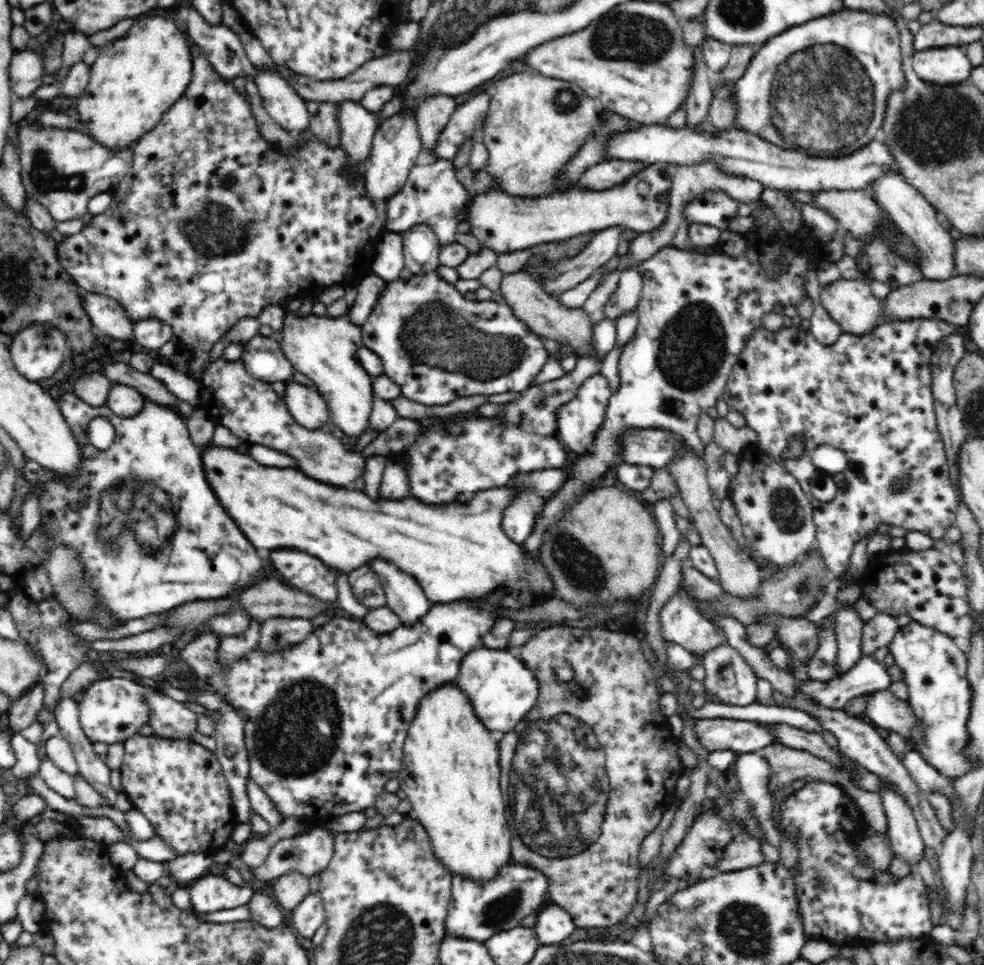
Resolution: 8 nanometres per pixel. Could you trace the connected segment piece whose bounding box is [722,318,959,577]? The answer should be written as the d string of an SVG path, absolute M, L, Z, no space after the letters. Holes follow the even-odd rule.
M916 318L916 319L900 319L890 320L885 324L872 329L871 333L863 335L855 335L850 333L840 334L840 338L832 344L832 346L823 345L818 342L810 331L802 329L801 326L793 325L792 327L782 327L776 331L767 330L765 327L760 327L755 330L755 333L747 340L742 353L740 353L739 361L733 366L728 384L725 386L722 399L727 403L729 411L738 412L744 419L746 425L756 431L758 442L756 443L765 454L770 458L780 462L789 474L792 474L800 483L805 495L811 499L813 504L813 521L816 525L816 548L824 557L827 568L831 576L843 577L846 572L846 567L850 562L854 546L865 537L872 535L880 524L895 526L896 528L905 528L909 531L917 531L926 534L934 541L938 541L946 537L947 529L950 526L956 527L956 511L958 508L959 497L952 485L950 479L950 470L947 462L946 447L943 444L940 432L937 428L937 417L935 414L935 399L932 392L932 371L930 371L930 356L936 350L936 344L950 335L956 335L956 325L940 319ZM794 436L804 438L804 450L800 458L782 458L784 449L788 446L788 442ZM820 446L833 447L839 449L846 454L848 467L842 472L832 474L830 477L838 486L837 493L834 498L828 502L823 502L812 495L811 479L817 475L818 470L812 465L811 454L814 449ZM904 480L909 480L908 485L904 485Z

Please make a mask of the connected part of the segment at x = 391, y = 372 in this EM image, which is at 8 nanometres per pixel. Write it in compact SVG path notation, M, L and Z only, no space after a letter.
M436 270L410 279L386 282L376 306L362 327L362 344L374 351L384 365L384 374L400 386L400 394L426 406L444 406L456 398L504 392L522 392L534 382L549 353L542 338L534 334L506 304L467 300L454 284L444 281Z

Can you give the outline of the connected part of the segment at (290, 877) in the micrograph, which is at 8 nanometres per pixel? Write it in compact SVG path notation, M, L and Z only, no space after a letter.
M288 872L274 882L272 890L277 904L292 913L310 894L309 879L299 872Z

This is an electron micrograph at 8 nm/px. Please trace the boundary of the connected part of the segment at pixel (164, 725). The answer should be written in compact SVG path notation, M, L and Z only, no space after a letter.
M146 689L144 691L143 699L149 708L149 721L147 724L153 730L153 735L169 739L188 739L190 738L190 734L196 730L198 716L189 708L186 708L184 702L170 698L152 689Z

